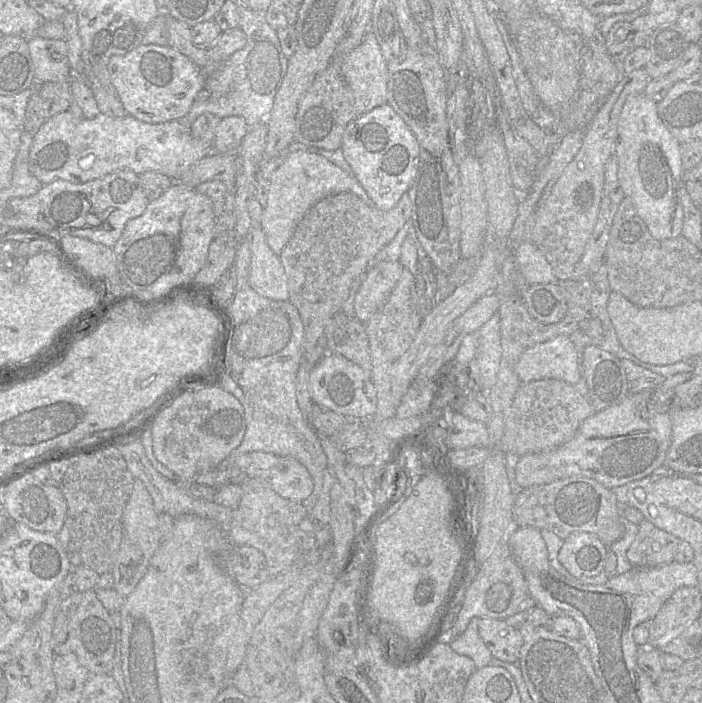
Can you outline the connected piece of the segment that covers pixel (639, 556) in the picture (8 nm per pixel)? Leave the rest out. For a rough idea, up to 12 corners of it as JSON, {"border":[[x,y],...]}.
{"border":[[643,519],[626,556],[633,567],[674,561],[680,540]]}

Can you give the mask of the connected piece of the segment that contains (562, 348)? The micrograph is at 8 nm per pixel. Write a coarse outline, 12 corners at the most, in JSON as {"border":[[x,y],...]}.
{"border":[[567,335],[526,349],[522,384],[554,378],[574,386],[581,362]]}

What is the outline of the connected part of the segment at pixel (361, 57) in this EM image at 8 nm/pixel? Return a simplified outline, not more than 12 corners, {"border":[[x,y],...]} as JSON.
{"border":[[372,32],[344,56],[357,115],[386,103],[387,61]]}

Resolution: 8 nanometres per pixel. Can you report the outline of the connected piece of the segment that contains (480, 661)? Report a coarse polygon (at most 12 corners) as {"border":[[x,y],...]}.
{"border":[[480,617],[449,641],[451,649],[471,658],[476,669],[492,654],[479,636]]}

